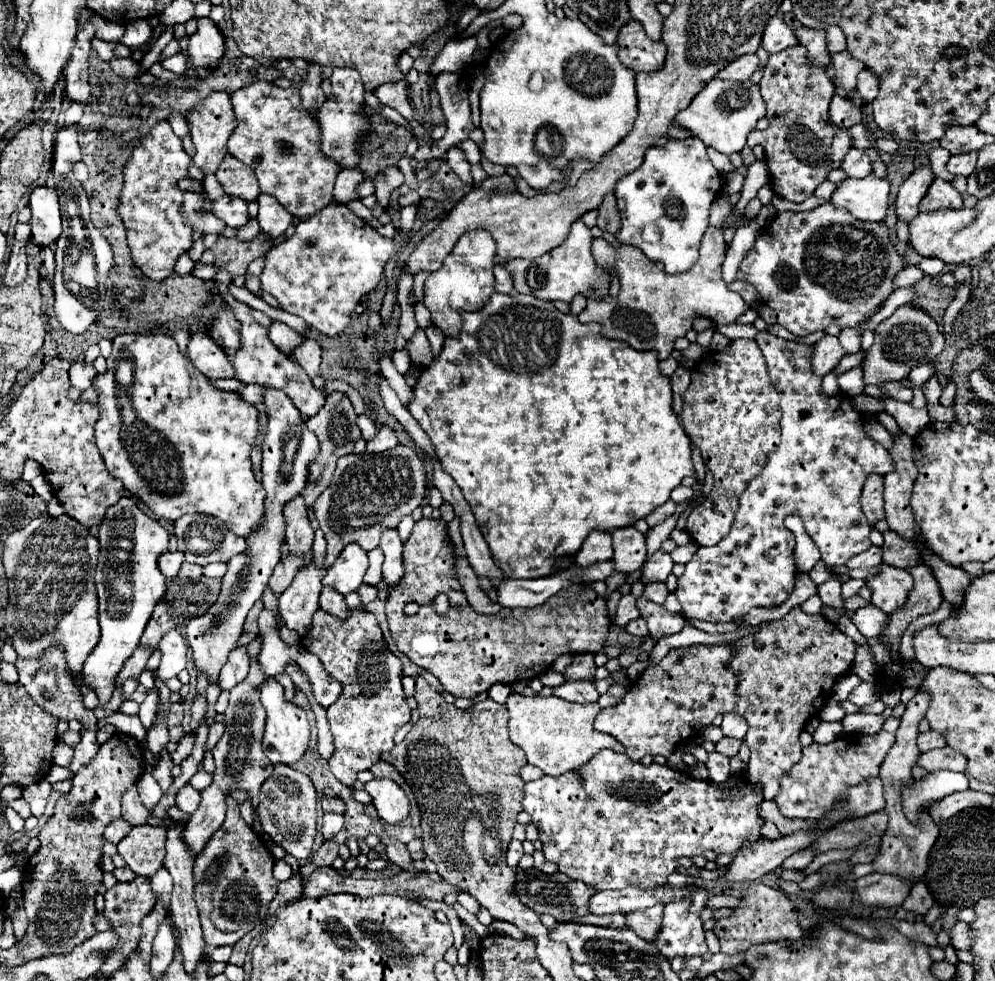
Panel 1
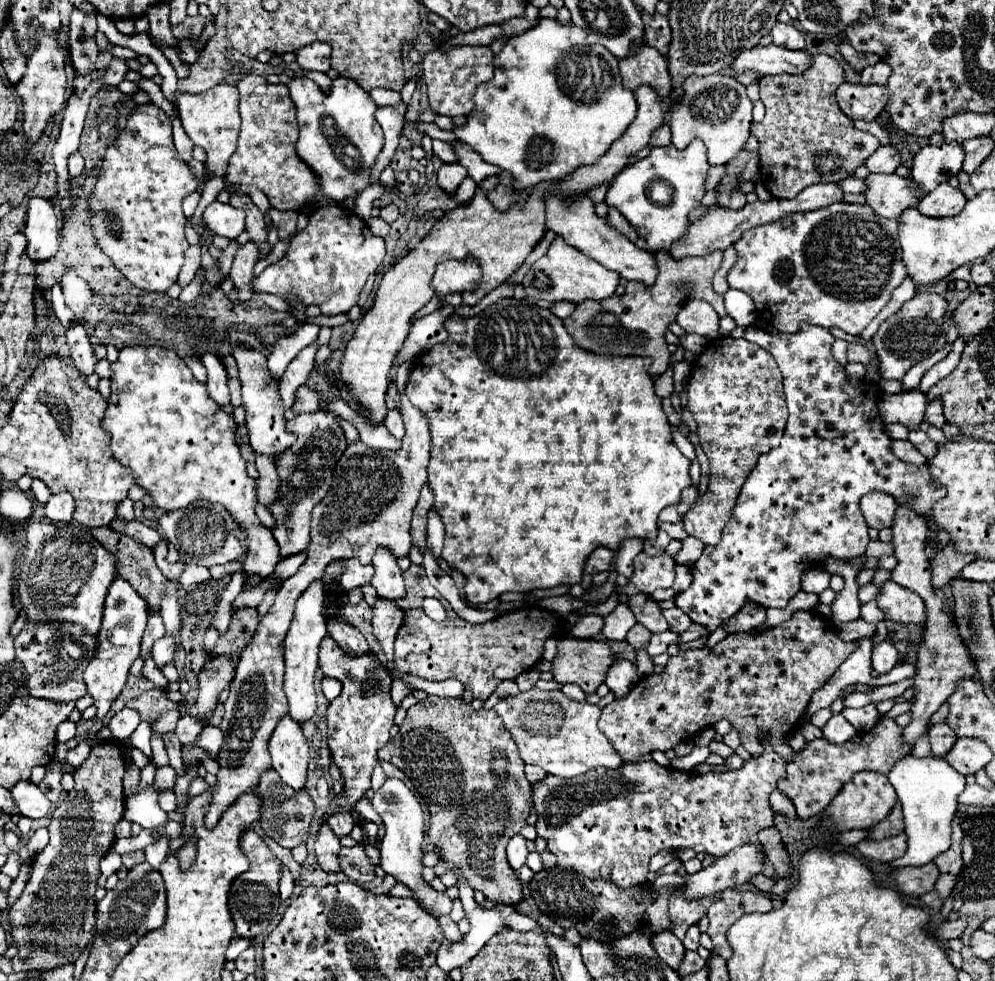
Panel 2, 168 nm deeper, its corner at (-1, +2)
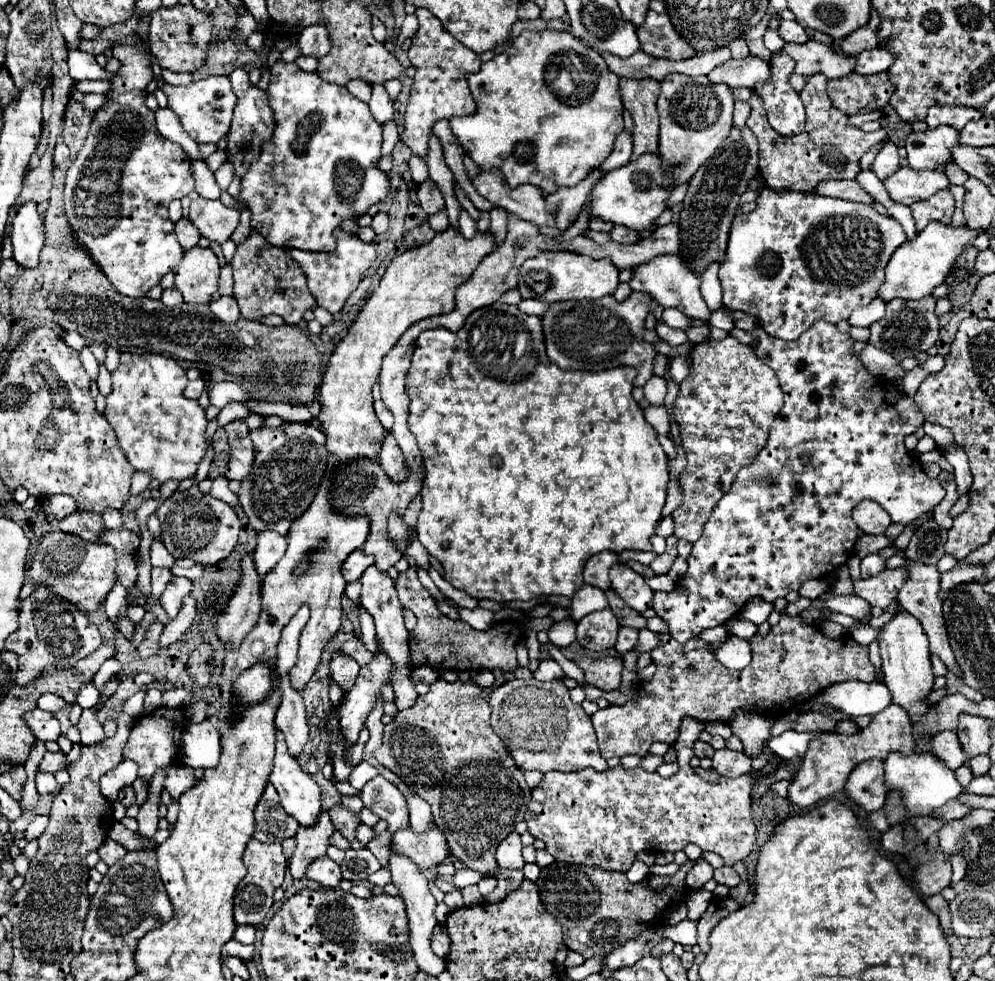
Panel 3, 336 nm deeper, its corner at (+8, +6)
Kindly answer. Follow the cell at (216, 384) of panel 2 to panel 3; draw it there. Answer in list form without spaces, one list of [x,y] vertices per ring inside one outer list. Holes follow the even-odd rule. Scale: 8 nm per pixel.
[[[198,377],[196,381],[190,381],[188,383],[188,387],[184,389],[184,395],[188,395],[190,399],[198,399],[204,389],[206,389],[206,379],[204,377]]]

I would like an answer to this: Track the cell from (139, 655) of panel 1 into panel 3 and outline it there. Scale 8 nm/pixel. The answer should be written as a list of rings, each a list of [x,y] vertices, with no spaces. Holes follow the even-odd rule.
[[[108,529],[102,535],[104,543],[110,543],[116,553],[116,583],[122,585],[126,591],[134,587],[136,581],[136,565],[134,565],[134,555],[140,547],[140,535],[132,533],[128,529]],[[134,571],[134,573],[130,573]]]

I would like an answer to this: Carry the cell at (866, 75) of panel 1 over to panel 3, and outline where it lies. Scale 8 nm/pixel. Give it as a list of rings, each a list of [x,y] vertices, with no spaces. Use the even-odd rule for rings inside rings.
[[[876,47],[874,51],[864,51],[856,57],[854,71],[860,75],[876,75],[886,71],[892,65],[892,55],[888,51],[882,51],[882,47]]]

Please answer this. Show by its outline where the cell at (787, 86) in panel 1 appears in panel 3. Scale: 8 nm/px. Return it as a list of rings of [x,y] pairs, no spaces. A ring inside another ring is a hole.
[[[814,73],[808,77],[804,89],[800,91],[800,99],[806,107],[806,127],[802,133],[786,137],[778,135],[768,119],[762,105],[760,95],[748,99],[752,113],[746,121],[750,131],[756,135],[760,143],[760,175],[764,185],[774,191],[806,191],[810,193],[816,183],[826,179],[854,179],[860,173],[858,161],[860,157],[886,139],[886,131],[878,129],[876,133],[864,133],[848,123],[848,117],[836,111],[830,97],[826,95],[826,77],[822,73]]]

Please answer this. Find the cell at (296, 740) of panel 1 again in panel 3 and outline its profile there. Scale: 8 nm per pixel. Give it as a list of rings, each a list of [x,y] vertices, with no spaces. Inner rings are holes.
[[[276,731],[276,755],[270,783],[280,795],[284,811],[300,825],[312,825],[320,813],[320,787],[308,775],[296,757],[288,753],[284,735]]]

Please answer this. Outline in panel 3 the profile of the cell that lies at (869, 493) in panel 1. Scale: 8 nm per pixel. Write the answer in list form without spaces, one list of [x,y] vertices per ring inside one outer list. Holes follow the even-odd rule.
[[[864,499],[854,507],[854,521],[864,533],[870,535],[882,535],[892,523],[890,515],[872,499]]]

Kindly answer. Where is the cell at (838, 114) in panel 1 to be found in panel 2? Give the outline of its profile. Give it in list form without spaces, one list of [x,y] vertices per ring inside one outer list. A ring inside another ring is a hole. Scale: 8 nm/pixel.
[[[841,83],[837,89],[837,103],[849,119],[875,121],[875,117],[887,107],[889,89],[885,85]]]

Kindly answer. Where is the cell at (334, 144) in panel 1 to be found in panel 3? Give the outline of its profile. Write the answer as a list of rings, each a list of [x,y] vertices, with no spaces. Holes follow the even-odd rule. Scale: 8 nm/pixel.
[[[278,61],[276,65],[270,67],[270,85],[266,89],[268,93],[268,101],[272,105],[272,111],[274,111],[274,117],[276,117],[276,129],[274,129],[274,137],[272,141],[264,143],[262,147],[262,155],[252,163],[252,169],[242,177],[242,195],[238,197],[240,201],[246,201],[246,205],[250,207],[252,211],[252,227],[256,231],[260,231],[268,243],[276,245],[276,247],[296,247],[296,249],[306,249],[306,251],[334,251],[336,247],[336,241],[332,239],[332,231],[336,227],[340,227],[340,221],[346,219],[346,217],[352,217],[352,215],[364,215],[366,209],[374,203],[380,203],[382,199],[386,199],[388,195],[388,189],[390,189],[390,183],[388,183],[388,175],[384,171],[378,169],[378,161],[380,161],[380,145],[382,145],[382,127],[372,119],[370,115],[370,109],[364,101],[356,99],[346,87],[342,85],[332,85],[332,83],[326,83],[322,81],[316,73],[306,73],[302,71],[296,63],[284,63],[284,61]]]

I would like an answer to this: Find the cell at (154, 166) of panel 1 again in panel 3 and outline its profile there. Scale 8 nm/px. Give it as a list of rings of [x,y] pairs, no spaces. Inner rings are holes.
[[[142,19],[142,41],[144,47],[136,45],[118,45],[112,49],[112,55],[122,61],[118,75],[112,79],[112,91],[108,93],[108,103],[96,111],[96,119],[92,121],[88,139],[84,141],[82,151],[76,161],[68,169],[66,187],[64,187],[64,203],[66,215],[74,229],[74,235],[80,245],[84,245],[112,281],[112,285],[128,297],[144,297],[166,273],[178,269],[184,249],[180,247],[174,223],[168,217],[168,205],[174,199],[182,199],[194,191],[194,179],[190,171],[190,159],[178,143],[162,137],[156,129],[154,111],[150,111],[144,103],[146,85],[152,79],[150,55],[148,55],[148,19]]]

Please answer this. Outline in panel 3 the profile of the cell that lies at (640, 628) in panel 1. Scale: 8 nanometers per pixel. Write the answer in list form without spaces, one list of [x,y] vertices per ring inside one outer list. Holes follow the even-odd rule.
[[[620,627],[620,635],[618,635],[618,641],[616,641],[616,651],[620,655],[632,651],[638,643],[638,629],[632,629],[632,627]]]

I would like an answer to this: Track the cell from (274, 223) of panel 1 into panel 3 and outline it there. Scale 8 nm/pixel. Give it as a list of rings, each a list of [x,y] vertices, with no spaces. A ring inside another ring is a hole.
[[[222,165],[218,171],[216,171],[216,183],[220,185],[220,189],[222,191],[226,191],[228,189],[228,185],[232,183],[232,171],[230,171],[230,167],[228,165]]]

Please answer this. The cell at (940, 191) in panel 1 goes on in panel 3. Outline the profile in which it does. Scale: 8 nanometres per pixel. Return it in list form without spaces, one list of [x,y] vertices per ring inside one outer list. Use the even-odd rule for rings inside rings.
[[[948,189],[938,191],[936,195],[932,195],[926,201],[918,201],[910,205],[914,221],[916,221],[916,229],[922,231],[928,221],[940,221],[940,223],[950,223],[952,221],[952,213],[954,213],[954,197],[950,195]]]

